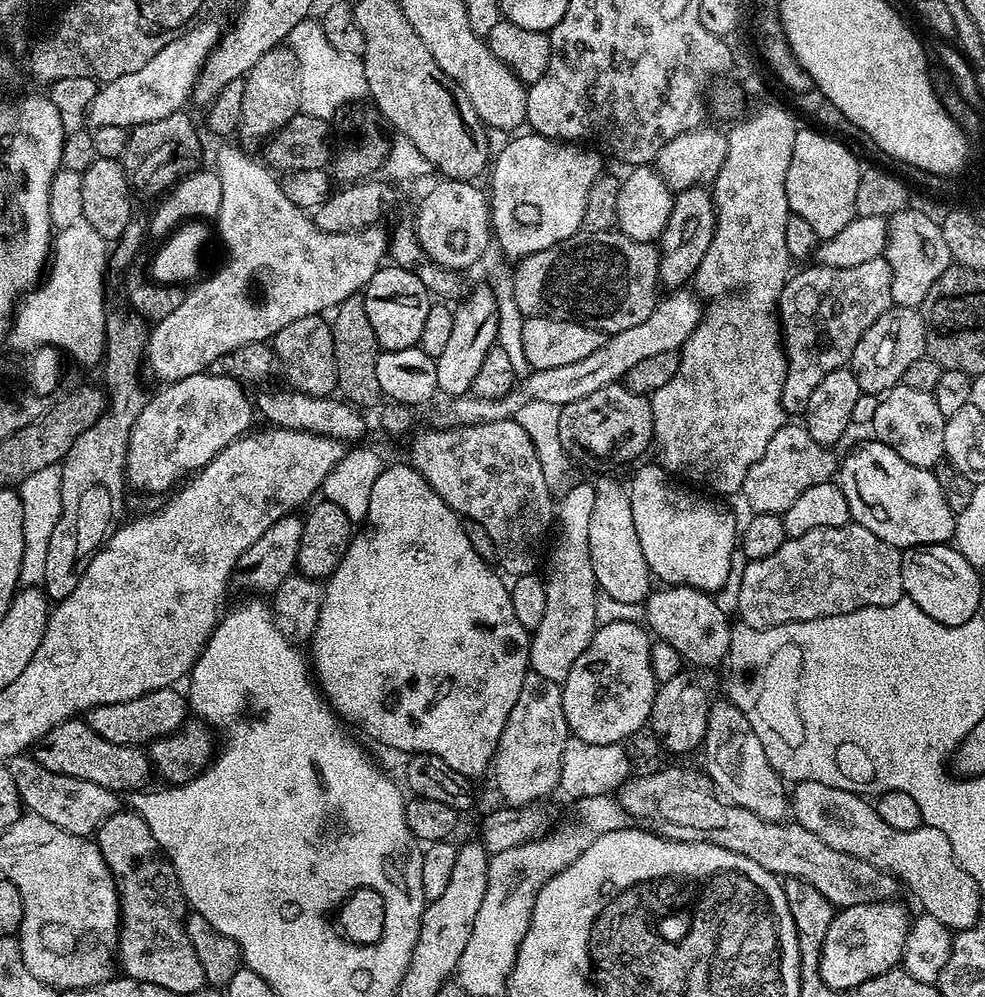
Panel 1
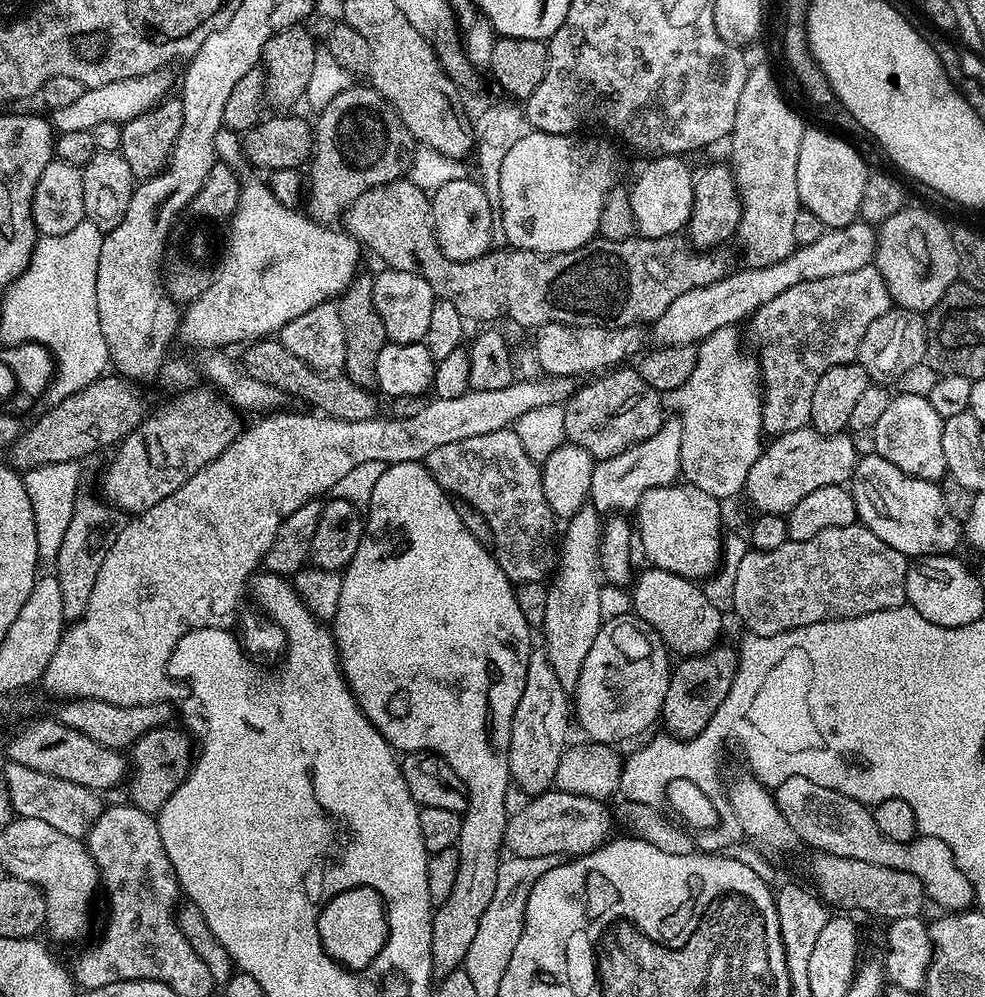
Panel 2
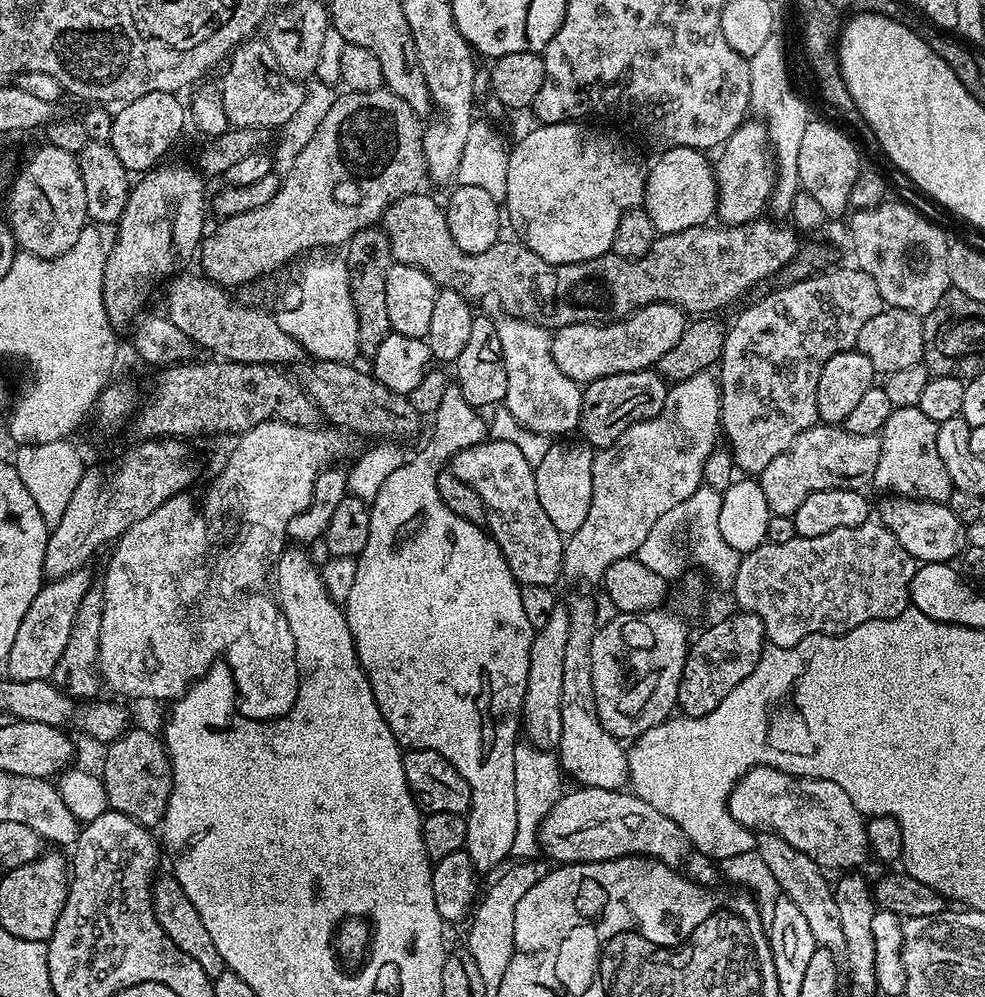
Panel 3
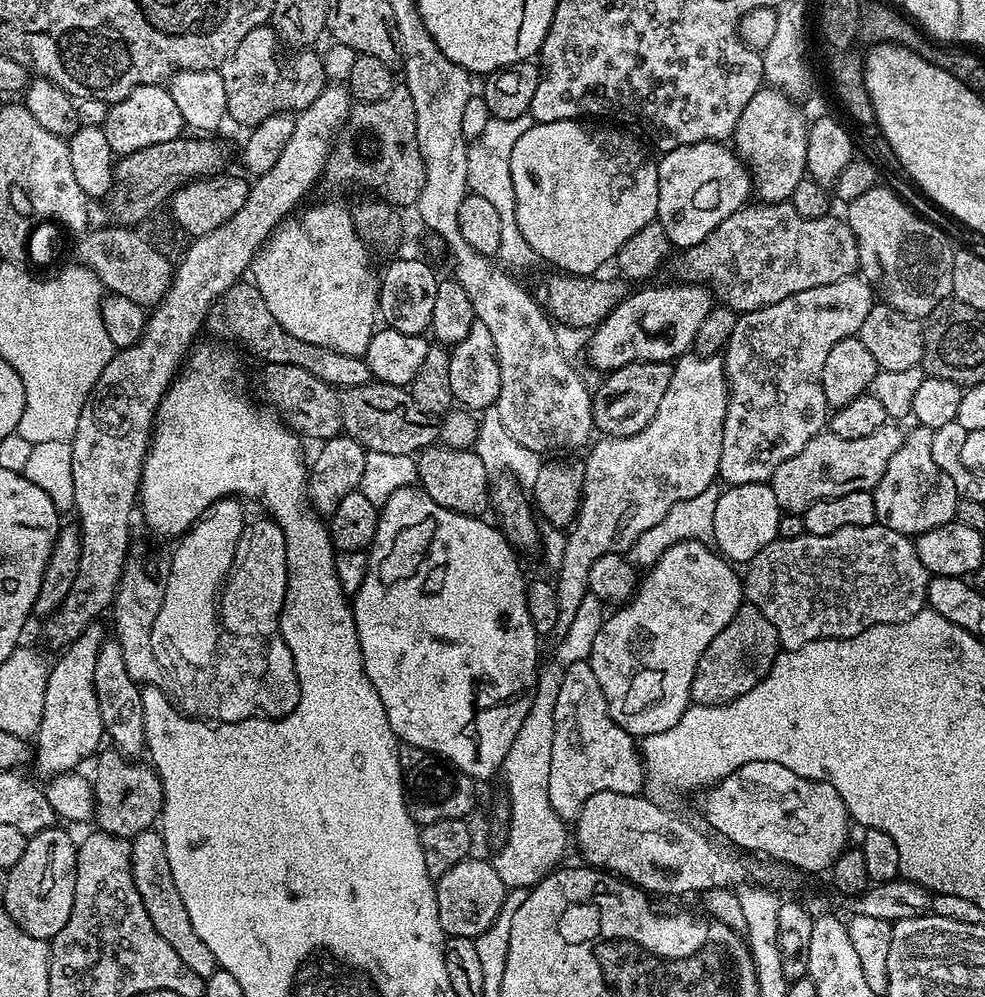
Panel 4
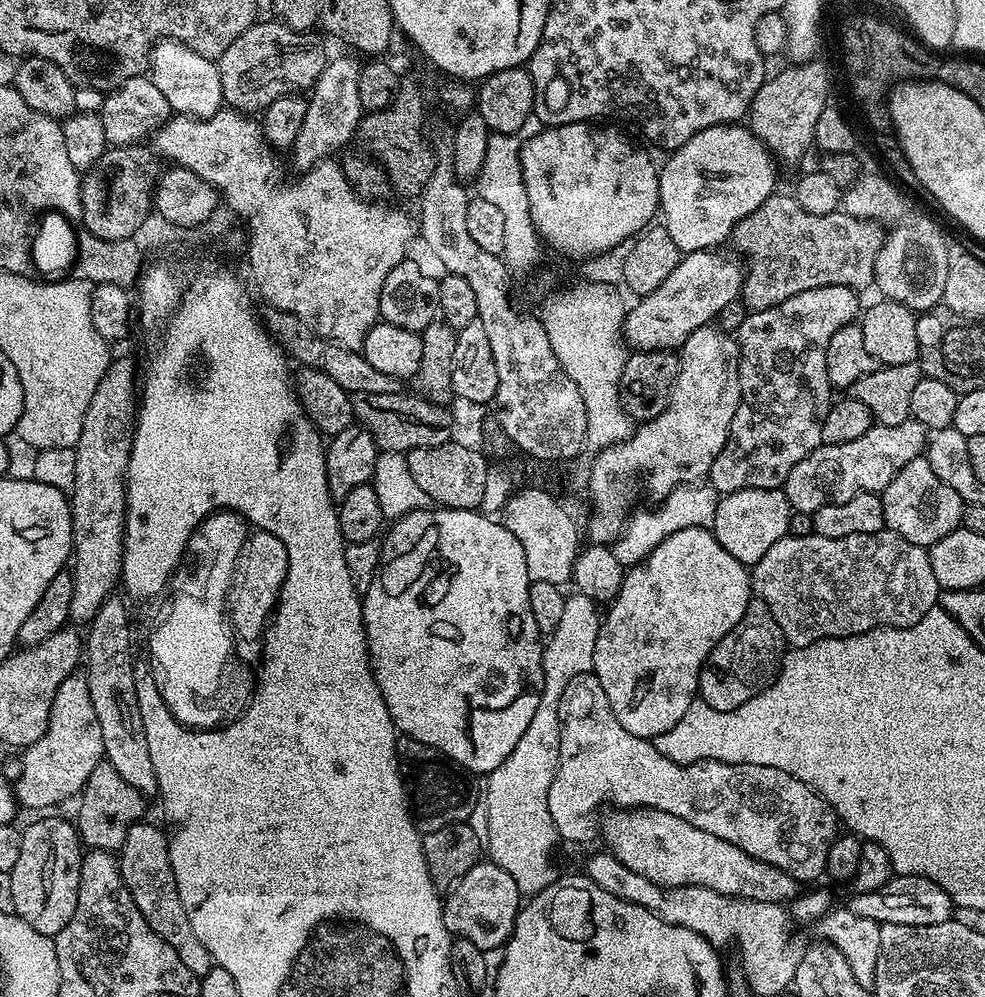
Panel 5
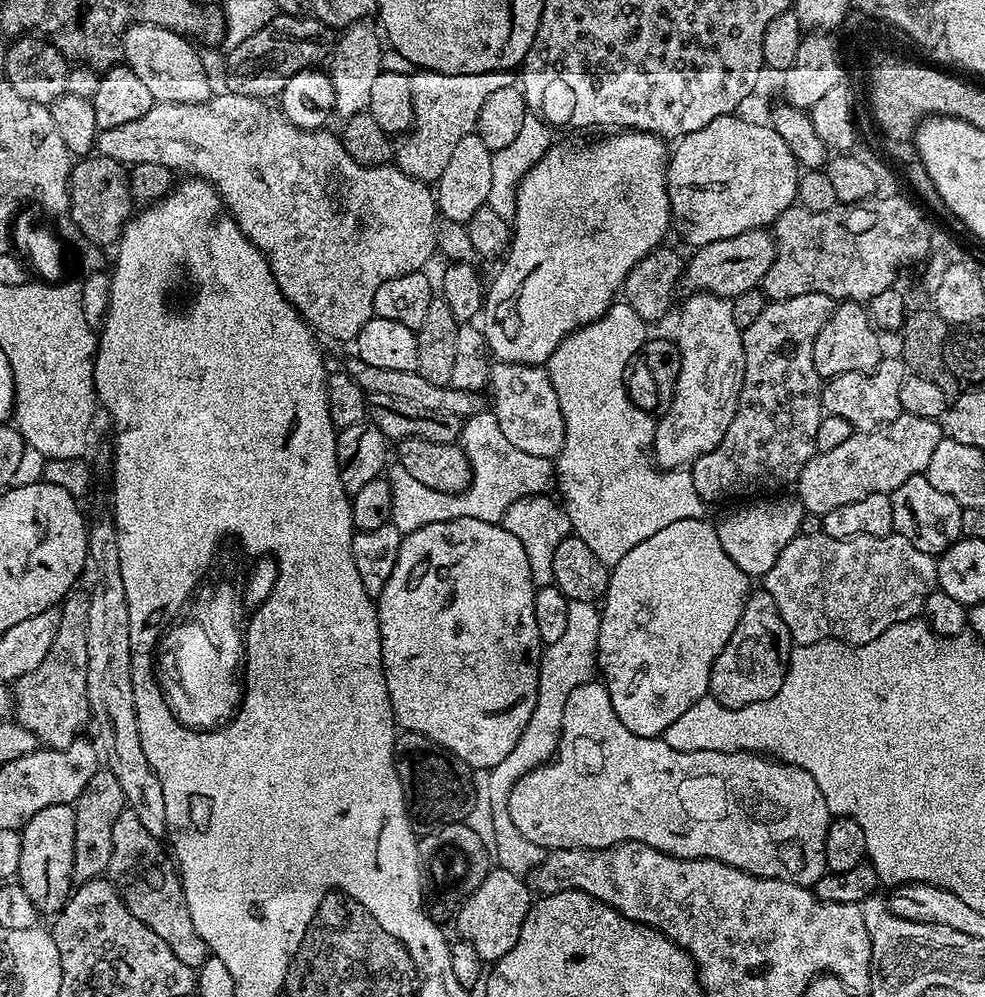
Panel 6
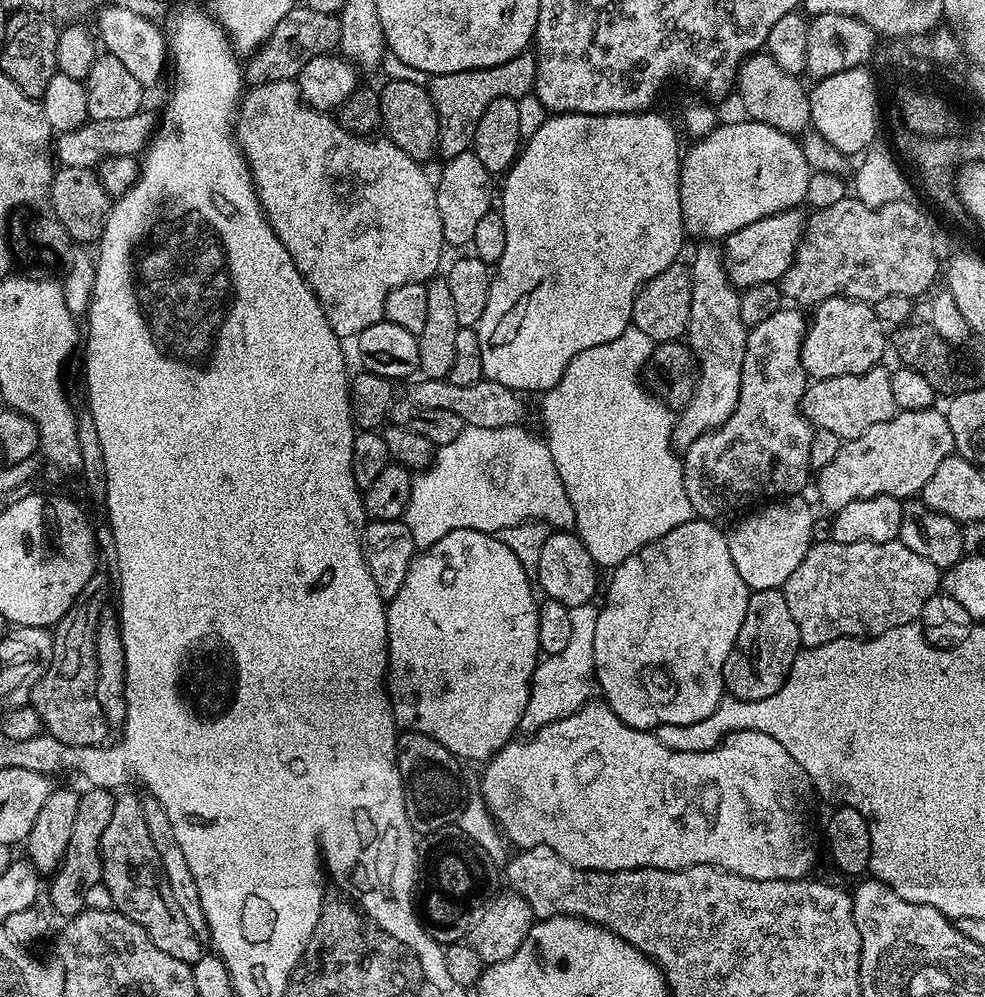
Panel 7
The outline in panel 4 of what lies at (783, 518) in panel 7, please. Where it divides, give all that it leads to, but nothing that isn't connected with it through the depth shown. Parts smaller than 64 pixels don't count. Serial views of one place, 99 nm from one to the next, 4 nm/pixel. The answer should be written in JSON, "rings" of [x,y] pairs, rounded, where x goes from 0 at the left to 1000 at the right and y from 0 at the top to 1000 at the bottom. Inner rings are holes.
{"rings":[[[783,484],[736,488],[729,499],[729,509],[725,511],[723,542],[736,562],[751,568],[758,567],[778,548],[782,548],[782,544],[790,541],[793,517],[794,511],[790,508],[790,499],[786,499]]]}

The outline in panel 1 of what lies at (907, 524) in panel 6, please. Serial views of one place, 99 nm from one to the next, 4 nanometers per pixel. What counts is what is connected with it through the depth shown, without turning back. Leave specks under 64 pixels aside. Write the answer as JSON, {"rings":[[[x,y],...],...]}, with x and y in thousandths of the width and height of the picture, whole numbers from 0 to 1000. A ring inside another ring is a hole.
{"rings":[[[917,383],[905,389],[892,398],[893,406],[887,411],[887,419],[883,426],[884,436],[894,441],[904,451],[916,455],[924,467],[936,467],[949,470],[959,460],[958,455],[958,423],[956,411],[952,411],[952,403],[945,393],[928,391]]]}

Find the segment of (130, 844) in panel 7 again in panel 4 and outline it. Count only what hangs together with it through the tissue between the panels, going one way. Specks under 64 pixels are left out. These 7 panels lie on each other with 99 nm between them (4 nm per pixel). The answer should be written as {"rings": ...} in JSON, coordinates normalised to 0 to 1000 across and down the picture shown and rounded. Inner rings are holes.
{"rings":[[[161,834],[141,835],[133,840],[134,876],[136,887],[140,889],[140,897],[144,897],[144,909],[148,909],[148,917],[152,917],[152,925],[156,925],[156,933],[164,937],[165,943],[177,952],[177,957],[197,973],[206,983],[220,973],[217,957],[213,957],[213,949],[201,941],[197,928],[193,925],[193,917],[189,917],[189,905],[185,905],[185,897],[181,897],[181,889],[177,889],[177,877],[173,877],[173,861],[169,861],[169,845]]]}

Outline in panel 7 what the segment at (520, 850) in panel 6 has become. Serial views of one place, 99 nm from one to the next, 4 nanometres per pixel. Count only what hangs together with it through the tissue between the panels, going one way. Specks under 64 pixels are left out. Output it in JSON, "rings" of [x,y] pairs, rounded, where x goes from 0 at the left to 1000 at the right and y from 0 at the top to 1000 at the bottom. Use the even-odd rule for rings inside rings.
{"rings":[[[604,605],[592,606],[591,608],[583,608],[582,610],[578,610],[577,615],[579,616],[579,641],[577,647],[574,648],[568,656],[562,656],[561,658],[552,658],[551,661],[547,663],[544,667],[544,671],[542,672],[542,676],[540,677],[540,691],[538,692],[538,700],[534,704],[534,712],[530,716],[530,720],[528,721],[528,730],[533,733],[533,735],[539,736],[545,734],[547,730],[550,728],[554,728],[558,724],[566,724],[571,720],[575,720],[579,716],[583,716],[590,710],[591,707],[598,705],[602,701],[601,698],[601,690],[603,694],[603,687],[605,686],[605,669],[603,668],[603,628],[607,624],[607,616],[609,615],[609,610],[606,609]]]}

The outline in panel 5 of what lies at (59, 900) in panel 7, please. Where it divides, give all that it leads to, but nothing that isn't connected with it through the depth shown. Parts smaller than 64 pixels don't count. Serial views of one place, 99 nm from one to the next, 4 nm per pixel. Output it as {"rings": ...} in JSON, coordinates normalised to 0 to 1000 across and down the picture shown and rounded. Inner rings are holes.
{"rings":[[[104,764],[95,768],[91,780],[87,780],[85,792],[79,799],[81,815],[75,818],[75,825],[81,842],[90,852],[117,856],[128,845],[130,830],[143,825],[146,818],[147,795],[141,794],[116,768]]]}

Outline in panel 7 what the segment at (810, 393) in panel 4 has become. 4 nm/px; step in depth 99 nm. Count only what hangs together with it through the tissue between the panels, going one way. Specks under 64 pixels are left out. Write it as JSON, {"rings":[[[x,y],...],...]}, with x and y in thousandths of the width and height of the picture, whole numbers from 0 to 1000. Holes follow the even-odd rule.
{"rings":[[[793,307],[778,319],[778,323],[770,323],[770,327],[761,330],[757,355],[753,359],[753,387],[749,391],[749,407],[745,415],[741,415],[731,429],[713,435],[699,449],[693,450],[696,499],[701,499],[703,513],[712,522],[727,524],[738,514],[750,515],[769,504],[806,497],[815,494],[819,485],[821,488],[822,443],[826,430],[814,412],[822,378],[814,367],[814,343],[820,333],[820,321],[812,313],[815,312],[808,307]]]}

